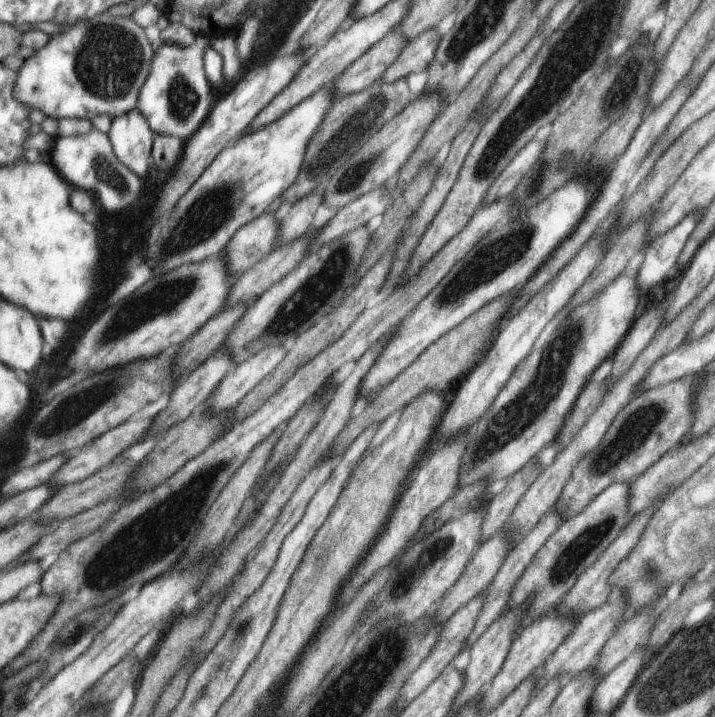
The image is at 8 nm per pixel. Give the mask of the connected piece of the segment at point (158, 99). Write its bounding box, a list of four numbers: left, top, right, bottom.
[138,33,219,138]

